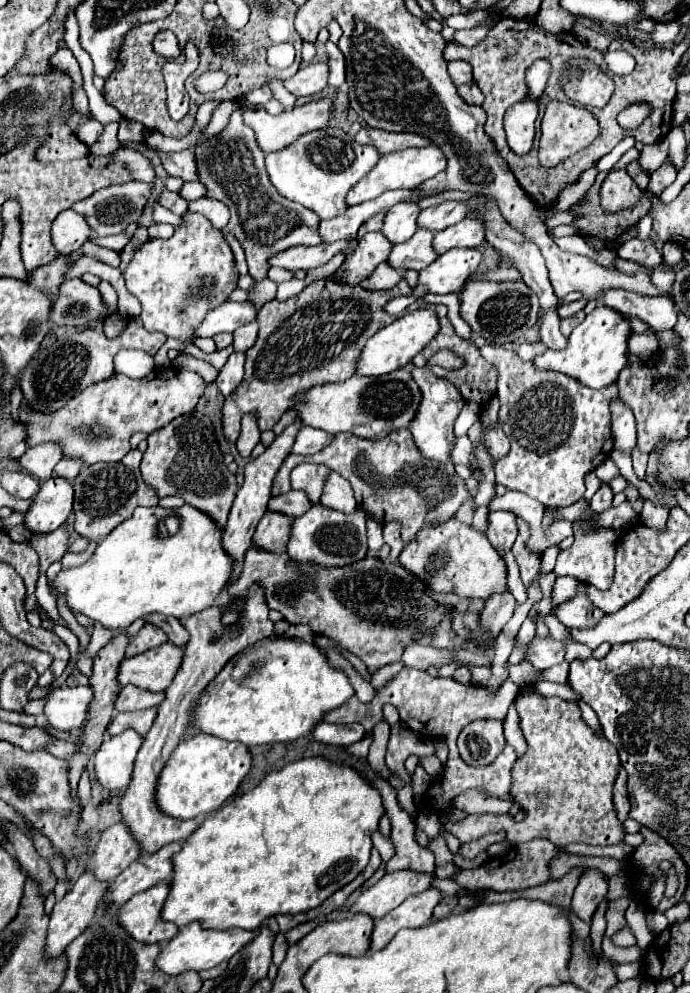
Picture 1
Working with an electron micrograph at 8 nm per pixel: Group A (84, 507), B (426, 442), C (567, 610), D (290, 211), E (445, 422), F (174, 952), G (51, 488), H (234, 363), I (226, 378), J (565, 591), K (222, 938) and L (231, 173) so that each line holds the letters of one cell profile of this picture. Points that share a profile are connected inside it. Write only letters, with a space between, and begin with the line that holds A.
A
B E
C
D L
F K
G
H I
J

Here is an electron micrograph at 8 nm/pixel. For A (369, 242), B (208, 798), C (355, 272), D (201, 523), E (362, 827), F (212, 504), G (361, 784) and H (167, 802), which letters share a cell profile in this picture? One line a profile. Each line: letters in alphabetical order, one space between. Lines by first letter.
A C
B H
D
E G
F

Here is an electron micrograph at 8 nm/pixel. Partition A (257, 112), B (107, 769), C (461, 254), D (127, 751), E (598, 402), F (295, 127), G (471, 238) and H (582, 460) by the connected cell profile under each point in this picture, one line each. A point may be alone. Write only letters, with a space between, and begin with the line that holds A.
A F
B D
C
E H
G

